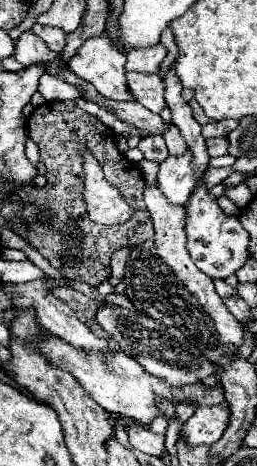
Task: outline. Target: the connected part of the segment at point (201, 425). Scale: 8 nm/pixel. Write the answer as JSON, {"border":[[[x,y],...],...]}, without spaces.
{"border":[[[227,403],[215,407],[197,407],[193,417],[183,425],[179,439],[183,439],[189,447],[213,445],[223,435],[227,419],[229,419]]]}

